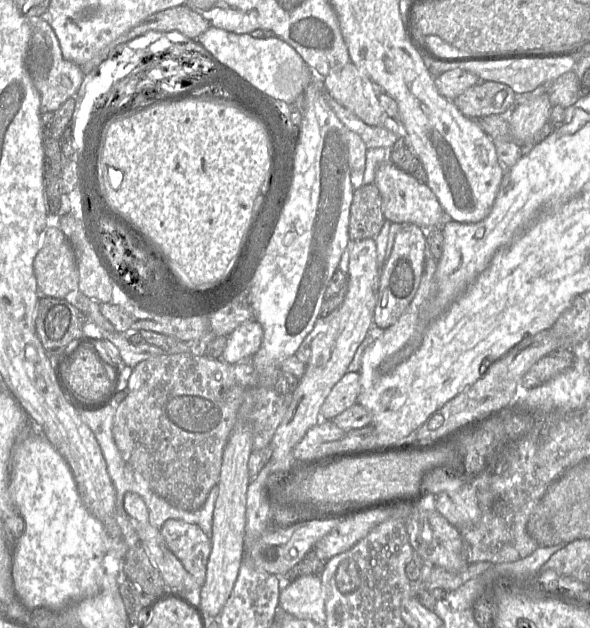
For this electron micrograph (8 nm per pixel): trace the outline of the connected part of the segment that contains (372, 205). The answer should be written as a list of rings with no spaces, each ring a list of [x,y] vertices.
[[[369,184],[354,189],[349,219],[350,240],[375,239],[385,220],[382,199],[376,186]]]

